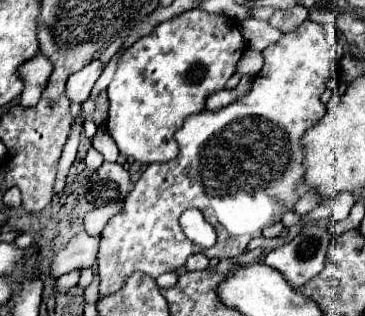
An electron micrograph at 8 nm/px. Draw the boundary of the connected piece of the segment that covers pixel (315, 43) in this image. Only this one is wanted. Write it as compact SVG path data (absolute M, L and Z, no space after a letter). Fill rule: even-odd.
M305 20L295 32L285 34L285 36L283 36L283 42L279 42L279 44L269 46L267 50L263 50L263 58L265 58L265 66L263 66L263 70L255 76L253 86L251 86L251 92L249 92L245 98L241 98L241 100L237 100L237 102L225 106L225 108L219 110L219 112L203 110L203 112L193 114L191 118L187 118L187 122L183 124L183 128L175 134L175 140L177 140L179 146L181 146L179 156L177 156L175 160L169 160L169 162L153 162L153 164L149 164L147 170L145 170L145 172L141 174L141 178L137 180L137 184L135 184L135 188L131 190L131 194L125 198L125 208L123 208L123 212L117 214L117 216L113 216L113 218L107 222L105 234L101 234L101 248L99 248L99 278L101 278L99 294L101 294L101 296L107 296L107 294L117 292L117 290L123 286L123 282L127 280L127 276L133 274L133 272L145 272L145 274L149 274L151 278L159 278L163 272L173 272L173 270L185 266L185 262L187 262L187 258L189 258L191 254L205 254L207 258L213 258L213 256L217 256L217 258L241 256L241 254L245 252L249 240L261 236L261 232L263 232L267 226L273 226L273 224L281 222L281 216L283 216L285 212L293 210L293 206L297 204L297 200L299 200L299 196L301 196L301 190L299 190L299 188L301 188L301 184L303 184L303 176L305 176L305 170L307 170L307 168L303 166L305 148L303 148L301 138L303 138L303 134L305 134L309 128L313 128L313 126L315 126L319 120L323 120L325 114L327 114L327 108L323 106L321 96L323 96L323 92L327 90L327 80L333 78L335 68L339 66L339 62L341 62L341 58L343 58L343 50L341 50L341 46L339 46L337 42L327 42L325 30L323 30L321 24L315 24L315 22L311 22L311 20ZM187 208L197 208L197 210L201 210L201 214L205 216L205 220L215 228L215 232L217 232L217 244L215 244L213 248L205 250L205 248L193 244L189 238L181 236L181 228L179 228L179 222L177 222L177 220L179 220L179 214L181 214L183 210L187 210Z

